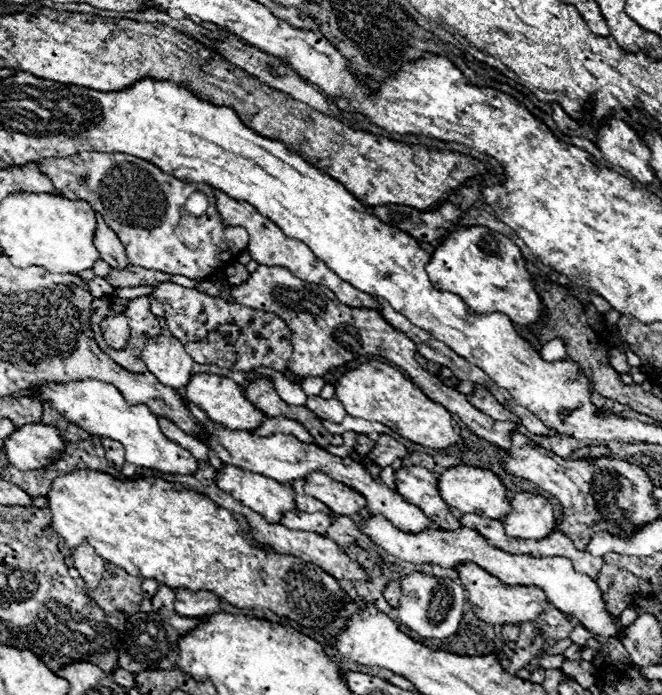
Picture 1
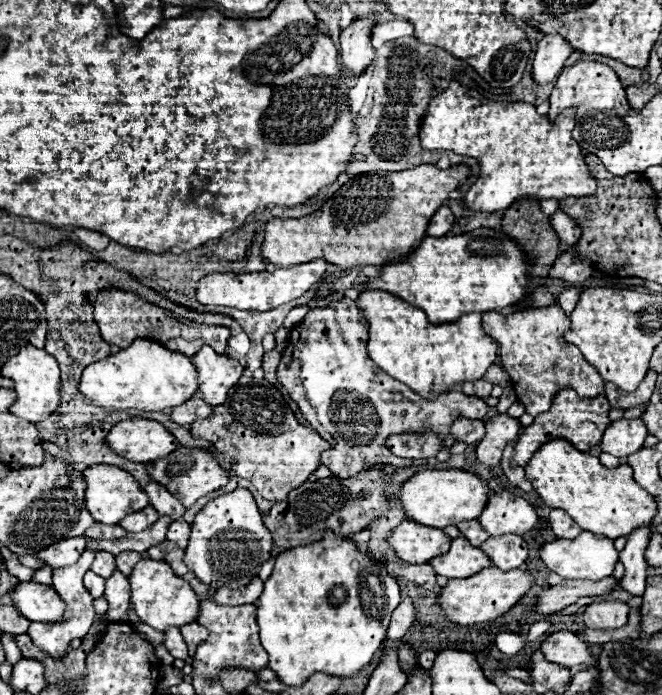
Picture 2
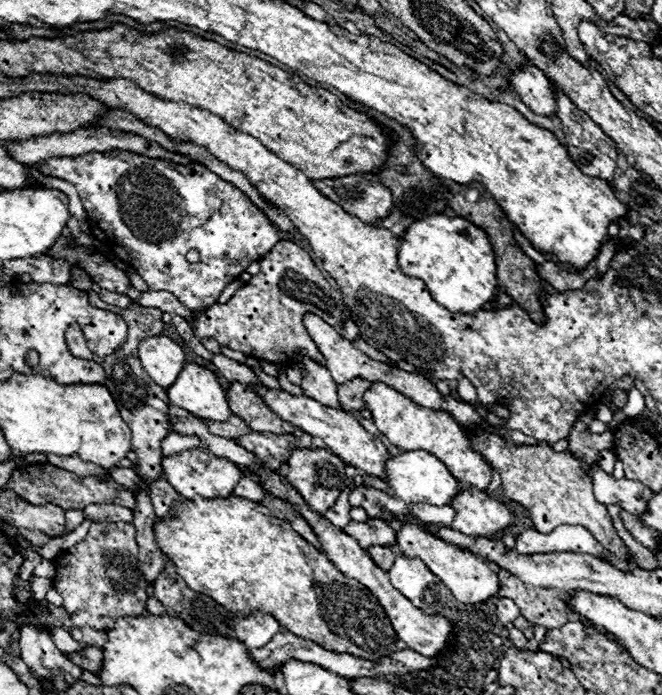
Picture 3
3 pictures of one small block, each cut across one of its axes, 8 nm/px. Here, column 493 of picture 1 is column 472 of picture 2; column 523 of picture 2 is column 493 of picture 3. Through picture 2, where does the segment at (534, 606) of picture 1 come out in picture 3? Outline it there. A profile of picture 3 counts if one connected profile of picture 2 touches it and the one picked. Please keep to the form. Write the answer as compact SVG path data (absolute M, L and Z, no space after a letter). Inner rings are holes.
M408 524L408 526L400 528L396 532L396 540L398 540L400 552L406 558L420 558L432 570L432 574L436 574L446 584L446 588L454 594L454 598L458 602L482 604L482 602L486 602L498 594L498 590L500 590L498 574L494 570L490 570L482 558L478 558L470 552L464 552L464 550L460 550L448 542L442 542L440 538L436 538L434 534L430 534L428 530L420 528L416 524Z

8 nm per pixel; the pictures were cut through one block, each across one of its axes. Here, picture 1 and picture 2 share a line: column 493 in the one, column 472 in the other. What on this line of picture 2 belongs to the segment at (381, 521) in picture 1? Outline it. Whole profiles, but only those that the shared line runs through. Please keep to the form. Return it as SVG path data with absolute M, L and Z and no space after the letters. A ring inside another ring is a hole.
M462 536L452 540L452 546L446 554L436 556L430 560L436 574L446 578L468 578L478 574L482 568L492 566L490 558L482 554L480 548L470 546L470 542Z

